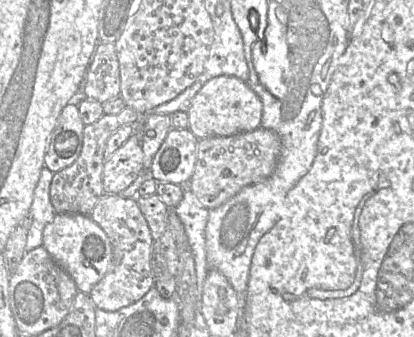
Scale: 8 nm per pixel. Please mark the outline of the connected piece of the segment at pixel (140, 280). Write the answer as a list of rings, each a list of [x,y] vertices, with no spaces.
[[[104,193],[89,217],[105,232],[112,247],[108,271],[89,296],[96,308],[115,312],[140,300],[154,286],[155,278],[151,268],[154,240],[136,199]]]

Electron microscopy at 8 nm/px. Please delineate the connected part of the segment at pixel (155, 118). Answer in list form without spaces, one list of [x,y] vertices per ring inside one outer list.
[[[149,114],[144,118],[141,147],[144,155],[144,171],[150,170],[153,158],[164,142],[171,122],[169,115]]]

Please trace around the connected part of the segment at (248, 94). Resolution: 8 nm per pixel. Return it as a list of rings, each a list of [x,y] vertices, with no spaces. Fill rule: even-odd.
[[[217,76],[207,81],[192,98],[189,110],[189,130],[198,138],[232,136],[257,129],[261,123],[262,102],[244,82],[234,76]]]

